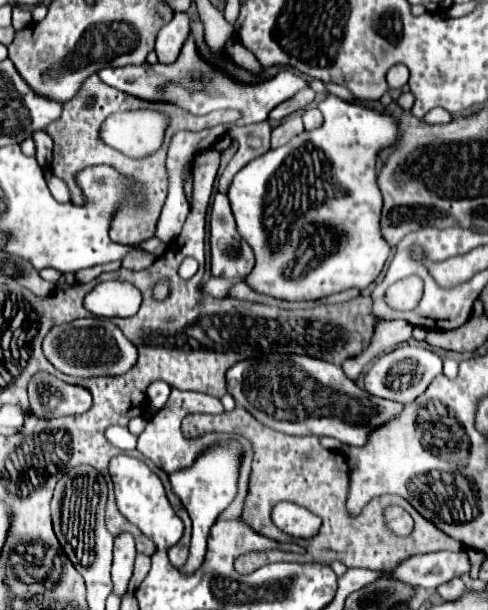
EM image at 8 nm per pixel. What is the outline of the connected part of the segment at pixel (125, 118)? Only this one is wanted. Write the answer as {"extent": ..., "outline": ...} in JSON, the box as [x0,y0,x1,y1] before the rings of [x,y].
{"extent":[100,111,166,159],"outline":[[[126,111],[110,115],[100,135],[106,145],[138,159],[160,147],[166,123],[166,117],[156,111]]]}

